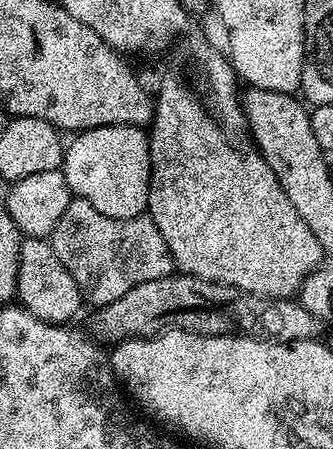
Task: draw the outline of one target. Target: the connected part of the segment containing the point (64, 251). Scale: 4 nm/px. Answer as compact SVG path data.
M73 198L55 225L51 243L59 262L63 262L71 278L75 278L82 297L93 306L115 302L123 298L127 290L139 286L139 282L151 282L174 271L167 242L163 242L163 234L159 234L148 214L116 220L99 214L91 202Z

